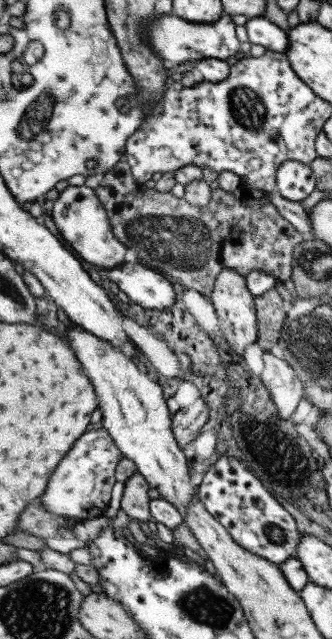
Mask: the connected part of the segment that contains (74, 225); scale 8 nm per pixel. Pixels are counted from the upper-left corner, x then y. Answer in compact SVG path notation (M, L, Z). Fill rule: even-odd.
M84 185L66 186L53 200L49 213L56 230L63 238L63 244L77 258L80 257L102 269L111 269L124 262L123 257L127 249L114 238L108 217L102 203L98 201L94 189Z

